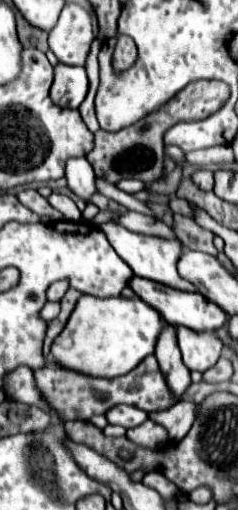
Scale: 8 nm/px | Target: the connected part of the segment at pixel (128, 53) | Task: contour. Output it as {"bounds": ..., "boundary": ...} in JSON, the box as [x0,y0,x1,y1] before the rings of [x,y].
{"bounds":[112,35,138,73],"boundary":[[[122,35],[122,37],[118,37],[118,41],[120,43],[114,49],[114,61],[112,61],[112,65],[114,65],[114,71],[122,73],[122,71],[126,71],[128,67],[132,67],[136,63],[138,53],[136,53],[136,45],[134,45],[134,41],[130,37]]]}

